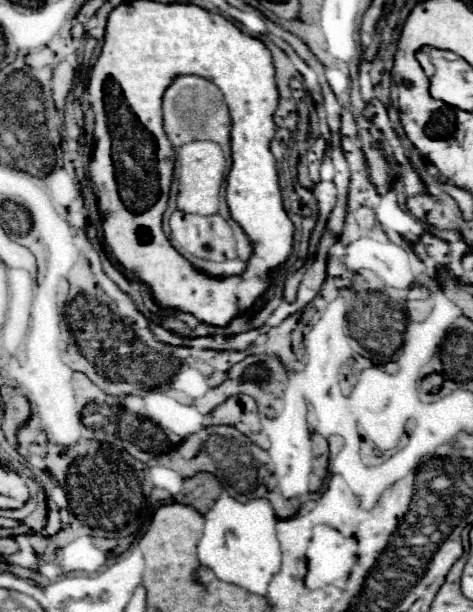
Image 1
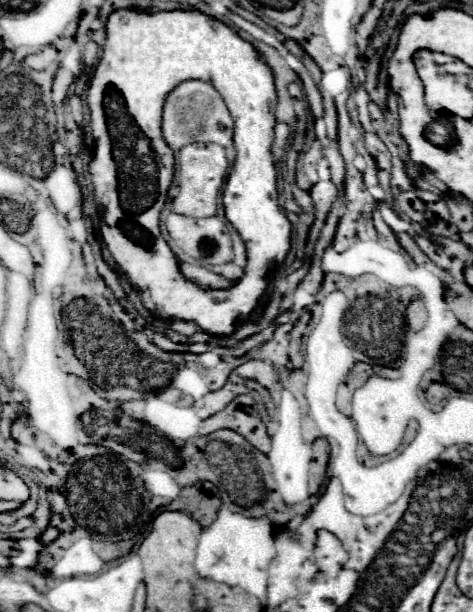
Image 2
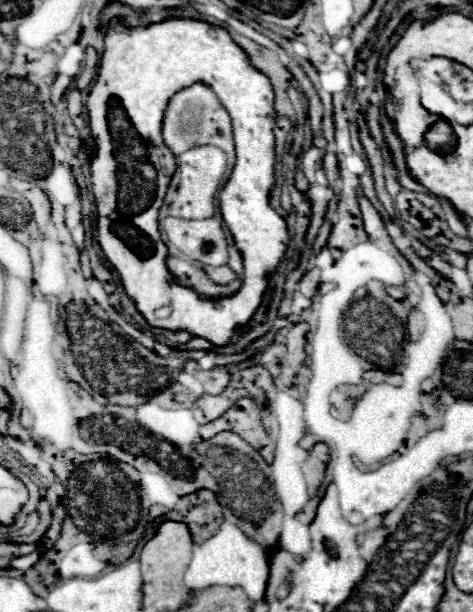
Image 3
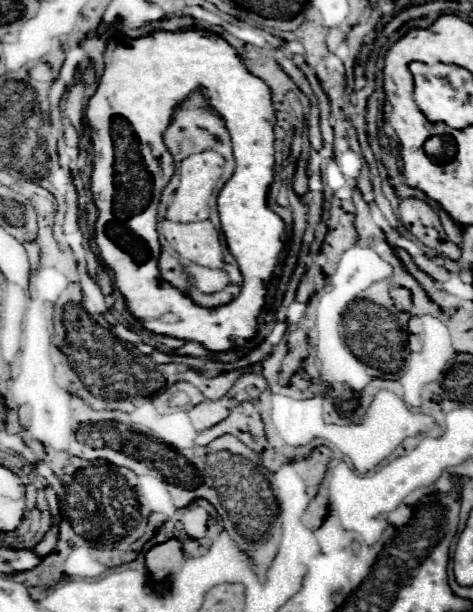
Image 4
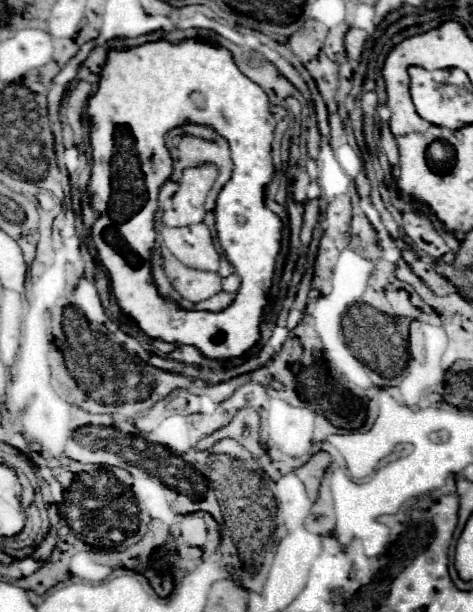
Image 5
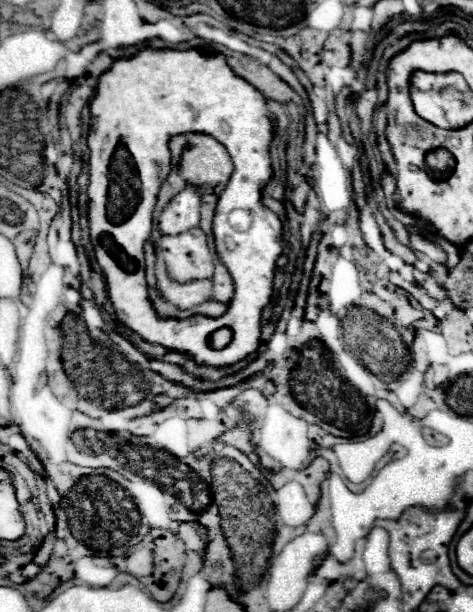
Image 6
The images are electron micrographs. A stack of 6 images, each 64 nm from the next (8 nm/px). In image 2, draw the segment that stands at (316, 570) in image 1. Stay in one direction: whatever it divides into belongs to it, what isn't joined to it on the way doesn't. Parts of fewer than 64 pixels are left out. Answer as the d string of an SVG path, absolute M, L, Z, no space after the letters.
M326 530L318 532L318 542L316 542L316 548L314 548L314 556L316 556L318 566L332 576L344 566L344 562L348 558L346 550L342 548L342 542Z

